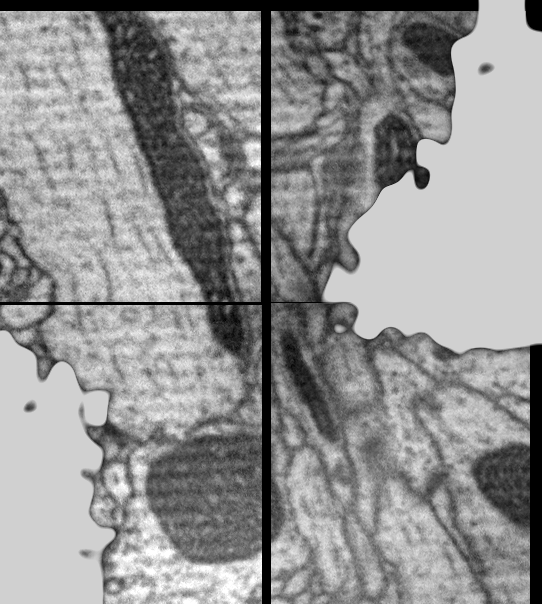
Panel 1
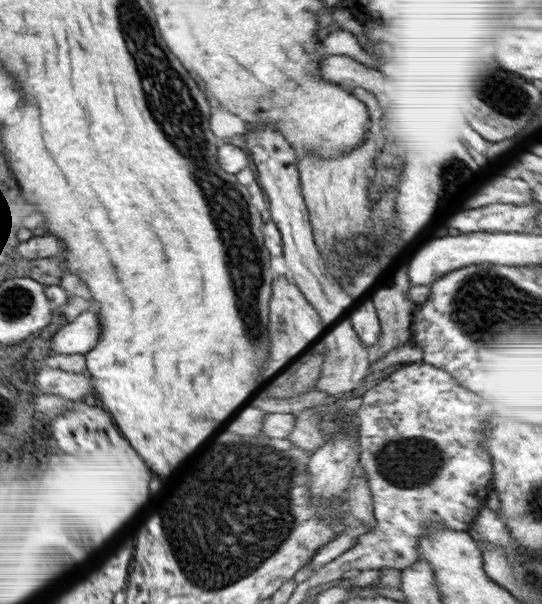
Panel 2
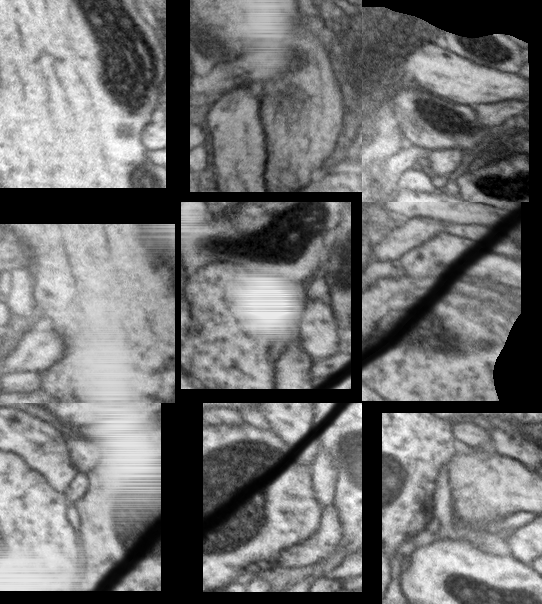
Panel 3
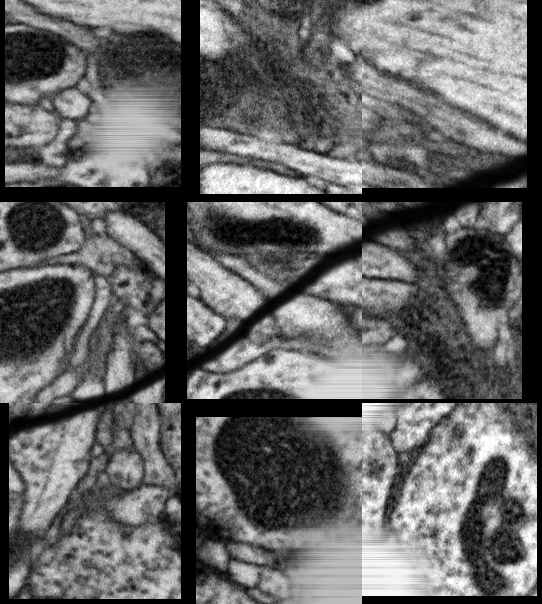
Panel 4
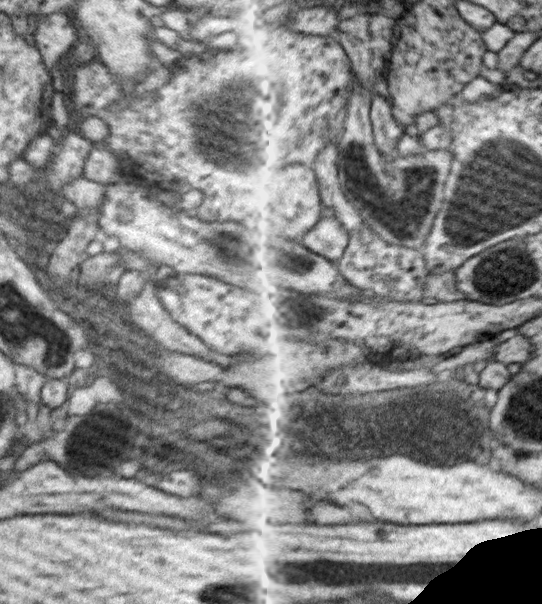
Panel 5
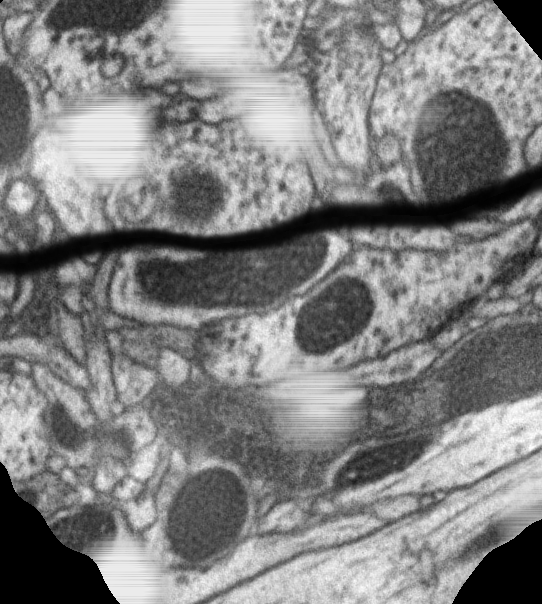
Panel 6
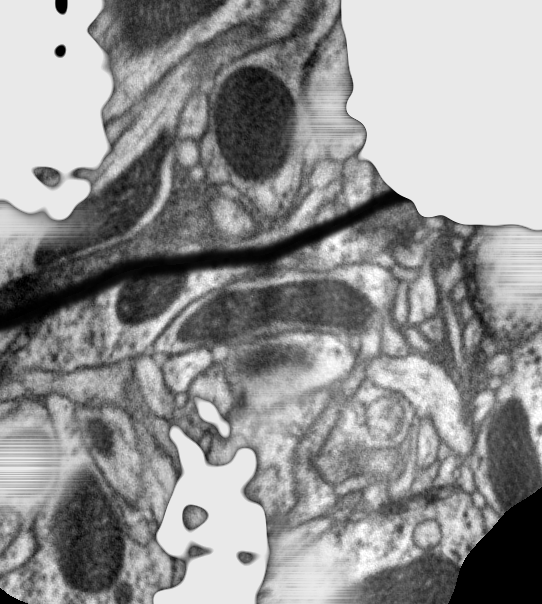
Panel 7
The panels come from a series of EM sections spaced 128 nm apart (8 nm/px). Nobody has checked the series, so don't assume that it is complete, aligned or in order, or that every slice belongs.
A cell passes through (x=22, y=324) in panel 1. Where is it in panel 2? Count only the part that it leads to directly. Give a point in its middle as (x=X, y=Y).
(x=78, y=338)

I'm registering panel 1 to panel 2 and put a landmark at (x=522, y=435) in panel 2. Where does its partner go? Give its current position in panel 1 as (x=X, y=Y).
(x=486, y=417)

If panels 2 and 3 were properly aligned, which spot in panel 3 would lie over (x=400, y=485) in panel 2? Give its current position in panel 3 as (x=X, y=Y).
(x=356, y=485)

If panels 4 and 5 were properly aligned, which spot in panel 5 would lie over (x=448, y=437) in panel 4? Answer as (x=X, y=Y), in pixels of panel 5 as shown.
(x=22, y=164)

